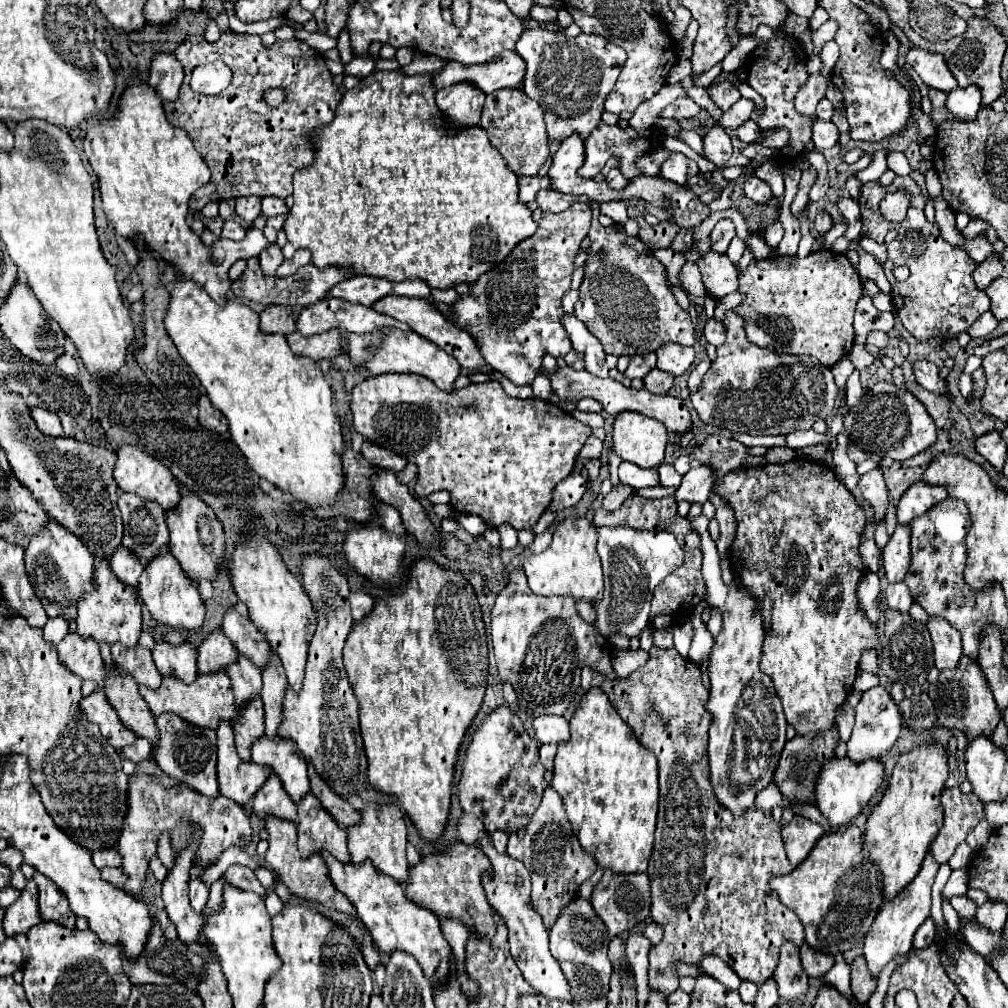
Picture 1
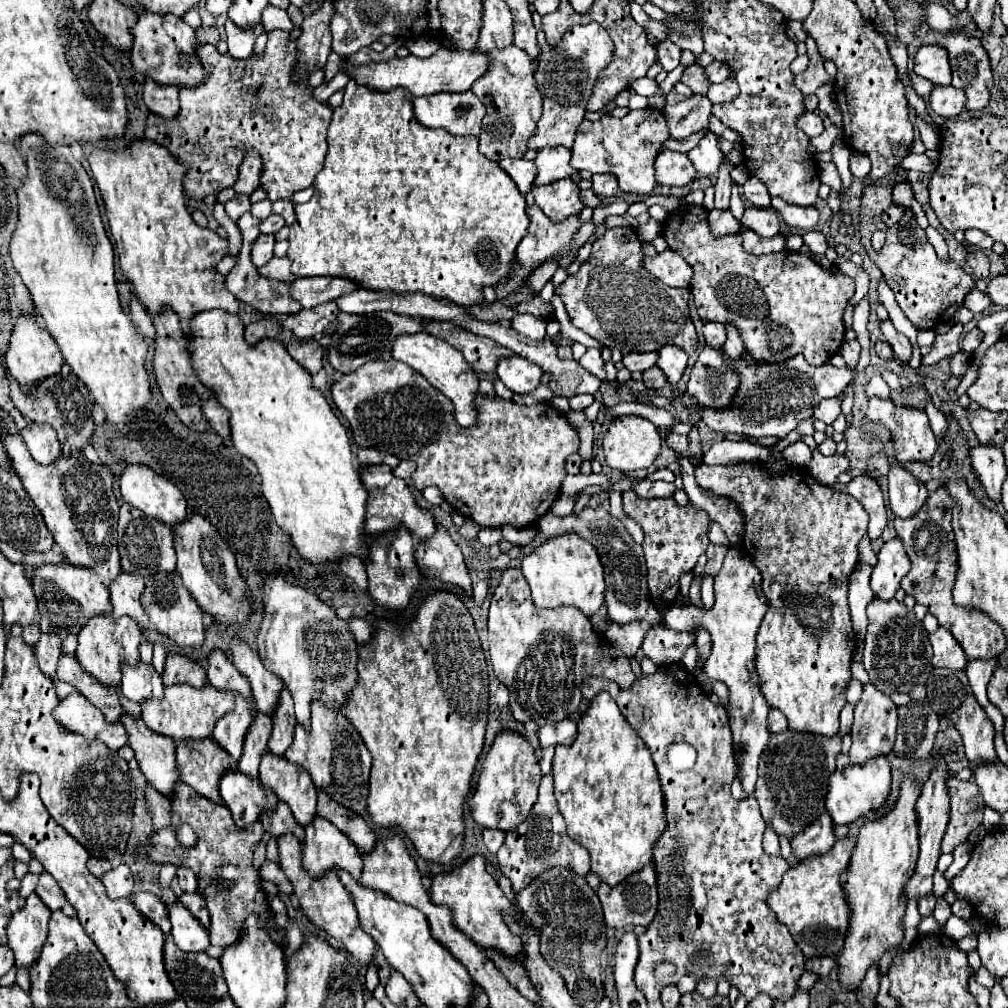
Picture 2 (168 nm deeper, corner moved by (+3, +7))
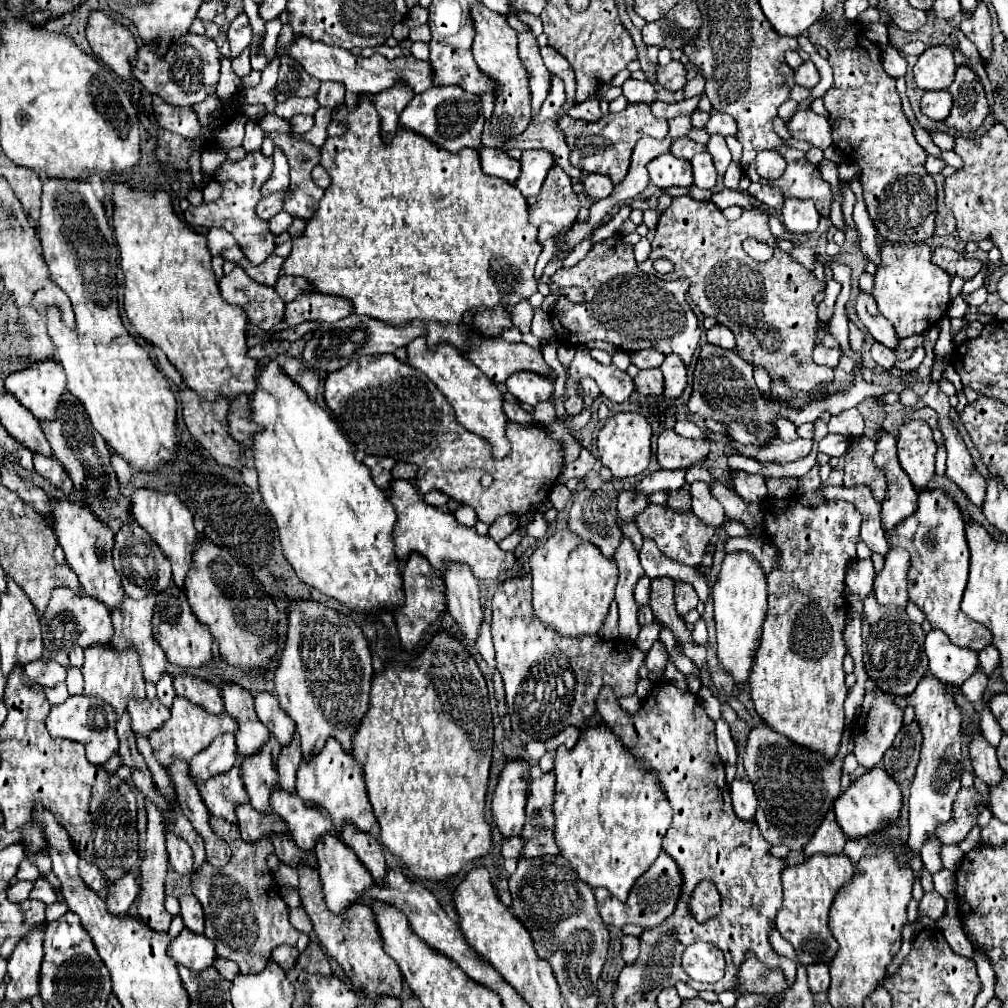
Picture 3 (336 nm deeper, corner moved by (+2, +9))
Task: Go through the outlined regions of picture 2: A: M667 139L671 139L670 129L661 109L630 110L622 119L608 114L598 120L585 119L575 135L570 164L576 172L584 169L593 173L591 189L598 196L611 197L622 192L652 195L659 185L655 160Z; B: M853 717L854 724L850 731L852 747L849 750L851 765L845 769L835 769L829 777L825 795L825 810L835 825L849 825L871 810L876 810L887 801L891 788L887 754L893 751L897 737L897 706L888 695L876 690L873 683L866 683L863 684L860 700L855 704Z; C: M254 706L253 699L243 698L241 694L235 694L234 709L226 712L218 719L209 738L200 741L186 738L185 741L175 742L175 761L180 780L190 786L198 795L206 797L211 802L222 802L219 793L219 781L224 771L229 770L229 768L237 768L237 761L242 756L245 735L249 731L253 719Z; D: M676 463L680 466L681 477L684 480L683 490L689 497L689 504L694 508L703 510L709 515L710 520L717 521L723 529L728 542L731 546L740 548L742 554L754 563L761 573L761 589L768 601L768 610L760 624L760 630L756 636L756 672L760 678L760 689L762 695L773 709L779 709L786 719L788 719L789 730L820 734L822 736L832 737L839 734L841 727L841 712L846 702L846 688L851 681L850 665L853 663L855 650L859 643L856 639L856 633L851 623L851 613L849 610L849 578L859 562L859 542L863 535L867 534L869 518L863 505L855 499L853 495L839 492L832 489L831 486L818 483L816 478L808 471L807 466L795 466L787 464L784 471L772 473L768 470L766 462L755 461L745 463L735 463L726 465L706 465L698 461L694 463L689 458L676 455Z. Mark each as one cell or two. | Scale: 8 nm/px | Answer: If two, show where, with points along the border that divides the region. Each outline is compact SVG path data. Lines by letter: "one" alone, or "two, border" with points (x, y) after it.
A: two, border (593, 174), (609, 172), (617, 180), (620, 192)
B: two, border (886, 755), (880, 754), (873, 756), (863, 763), (851, 764)
C: two, border (211, 736), (223, 749), (236, 761)
D: two, border (696, 463), (695, 481), (704, 489), (735, 502), (742, 517), (742, 533), (738, 546)

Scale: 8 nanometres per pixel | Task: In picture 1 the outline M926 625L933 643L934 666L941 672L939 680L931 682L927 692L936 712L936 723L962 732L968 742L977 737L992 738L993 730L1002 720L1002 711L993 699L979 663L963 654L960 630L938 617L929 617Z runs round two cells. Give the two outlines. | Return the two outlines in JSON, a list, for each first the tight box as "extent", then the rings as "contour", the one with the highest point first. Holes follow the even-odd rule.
[{"extent":[926,617,964,671],"contour":[[[929,617],[926,625],[933,643],[934,666],[939,671],[956,668],[964,655],[960,630],[938,617]]]},{"extent":[927,655,1002,742],"contour":[[[963,655],[956,668],[940,672],[939,680],[931,682],[927,692],[936,712],[936,723],[950,730],[962,732],[968,742],[977,737],[992,738],[993,730],[1002,720],[1002,711],[993,699],[979,663]]]}]

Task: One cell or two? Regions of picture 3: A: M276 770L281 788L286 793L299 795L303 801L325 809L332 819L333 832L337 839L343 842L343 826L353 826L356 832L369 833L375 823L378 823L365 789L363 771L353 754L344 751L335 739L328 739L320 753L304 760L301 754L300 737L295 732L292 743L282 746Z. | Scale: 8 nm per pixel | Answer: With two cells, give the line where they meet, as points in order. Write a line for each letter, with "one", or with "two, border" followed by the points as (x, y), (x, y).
A: two, border (303, 760), (298, 764), (296, 770), (296, 793)

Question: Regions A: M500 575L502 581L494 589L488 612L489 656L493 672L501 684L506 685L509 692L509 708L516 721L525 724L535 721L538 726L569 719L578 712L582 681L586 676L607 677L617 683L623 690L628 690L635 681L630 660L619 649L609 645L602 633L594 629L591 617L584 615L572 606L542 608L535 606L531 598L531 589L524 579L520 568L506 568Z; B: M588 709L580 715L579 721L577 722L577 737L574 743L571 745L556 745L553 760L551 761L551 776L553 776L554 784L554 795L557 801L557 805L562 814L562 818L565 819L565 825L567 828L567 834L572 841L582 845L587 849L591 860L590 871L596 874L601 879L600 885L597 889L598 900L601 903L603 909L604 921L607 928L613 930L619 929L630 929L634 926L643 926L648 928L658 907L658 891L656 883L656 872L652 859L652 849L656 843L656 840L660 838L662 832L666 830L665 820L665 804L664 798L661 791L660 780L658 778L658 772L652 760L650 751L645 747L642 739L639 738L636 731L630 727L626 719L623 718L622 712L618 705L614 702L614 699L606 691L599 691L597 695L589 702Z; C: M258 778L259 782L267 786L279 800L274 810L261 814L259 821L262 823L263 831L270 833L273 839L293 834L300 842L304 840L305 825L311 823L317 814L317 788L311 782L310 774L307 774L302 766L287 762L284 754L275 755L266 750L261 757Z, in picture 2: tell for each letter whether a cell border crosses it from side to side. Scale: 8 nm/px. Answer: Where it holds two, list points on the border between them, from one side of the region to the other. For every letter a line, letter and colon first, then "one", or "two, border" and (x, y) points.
A: one
B: two, border (650, 862), (647, 862), (614, 886), (603, 881), (601, 882)
C: two, border (279, 801), (281, 800), (290, 809), (293, 818), (300, 825), (304, 826)

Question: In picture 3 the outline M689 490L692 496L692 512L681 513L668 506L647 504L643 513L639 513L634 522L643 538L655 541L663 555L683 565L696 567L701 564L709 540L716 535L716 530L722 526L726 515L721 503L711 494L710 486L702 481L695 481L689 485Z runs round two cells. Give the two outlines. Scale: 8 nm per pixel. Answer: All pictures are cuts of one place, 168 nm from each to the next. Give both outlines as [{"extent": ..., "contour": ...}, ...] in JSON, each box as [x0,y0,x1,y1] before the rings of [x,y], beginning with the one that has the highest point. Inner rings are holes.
[{"extent":[689,481,726,530],"contour":[[[695,481],[689,485],[689,490],[692,496],[692,512],[699,516],[705,525],[715,530],[722,526],[726,515],[721,503],[711,494],[710,486],[702,481]]]},{"extent":[634,504,717,567],"contour":[[[647,504],[643,513],[639,513],[634,522],[641,531],[643,538],[646,537],[655,541],[663,555],[675,562],[691,567],[701,564],[709,540],[717,533],[713,527],[705,525],[699,516],[693,512],[676,512],[668,506],[658,504]]]}]

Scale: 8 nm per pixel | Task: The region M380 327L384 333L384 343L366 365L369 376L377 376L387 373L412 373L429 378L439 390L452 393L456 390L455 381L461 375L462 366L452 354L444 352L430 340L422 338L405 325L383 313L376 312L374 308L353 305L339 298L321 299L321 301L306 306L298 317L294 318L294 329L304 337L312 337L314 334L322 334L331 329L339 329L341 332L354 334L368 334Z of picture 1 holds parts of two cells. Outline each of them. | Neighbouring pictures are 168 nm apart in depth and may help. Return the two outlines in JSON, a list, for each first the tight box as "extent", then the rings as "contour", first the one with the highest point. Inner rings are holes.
[{"extent":[294,298,411,337],"contour":[[[339,298],[321,299],[321,301],[303,308],[299,316],[294,318],[294,329],[304,337],[312,337],[314,334],[322,334],[331,329],[339,329],[346,333],[368,334],[369,331],[373,331],[377,327],[381,329],[394,327],[404,332],[411,330],[404,322],[398,322],[395,318],[376,312],[372,307],[353,305]]]},{"extent":[366,327,462,393],"contour":[[[384,327],[382,330],[384,343],[372,361],[366,365],[369,376],[387,373],[412,373],[429,378],[439,390],[443,390],[445,393],[452,393],[456,390],[455,381],[461,375],[462,366],[452,354],[444,352],[442,348],[412,330],[404,332],[394,327]]]}]

